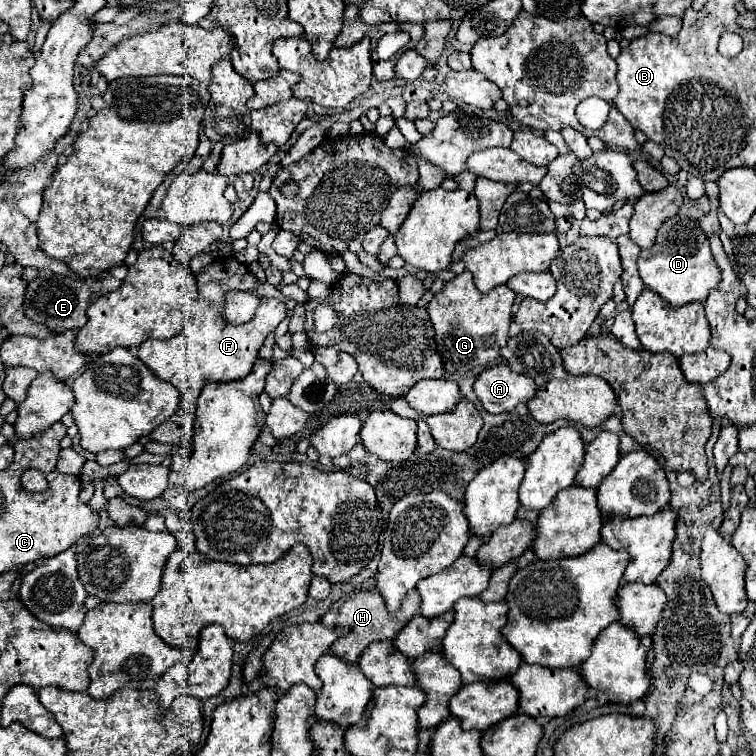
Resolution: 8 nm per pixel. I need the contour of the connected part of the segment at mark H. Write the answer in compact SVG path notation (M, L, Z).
M411 589L401 605L401 609L391 615L383 603L383 597L379 595L379 591L359 591L357 595L353 595L351 599L347 599L339 611L339 621L337 621L337 627L341 627L341 635L339 639L333 643L331 647L331 653L341 657L343 661L347 663L355 663L361 653L373 643L373 641L387 641L387 639L393 639L401 627L405 623L409 623L409 619L413 615L419 613L419 607L421 607L421 597L419 597L419 591L417 589Z

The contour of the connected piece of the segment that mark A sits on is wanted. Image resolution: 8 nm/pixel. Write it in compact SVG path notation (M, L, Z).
M493 365L479 373L475 395L489 413L503 413L515 409L519 403L527 403L535 397L535 383L527 375L513 373L507 365Z

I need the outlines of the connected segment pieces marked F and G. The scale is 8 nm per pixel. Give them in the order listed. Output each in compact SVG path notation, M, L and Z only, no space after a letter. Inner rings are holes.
M235 257L215 261L209 267L205 267L197 277L197 307L201 307L197 319L189 323L181 333L167 341L147 339L139 345L139 359L159 379L173 383L179 389L179 407L175 415L171 415L167 421L163 421L153 433L151 439L159 443L175 445L181 439L193 437L193 423L195 423L195 409L197 409L197 397L201 389L207 383L223 383L223 381L237 381L251 373L253 363L259 355L259 349L267 335L275 331L275 327L285 319L285 303L275 297L263 297L261 305L255 313L255 319L245 325L229 325L221 317L221 303L223 295L229 289L241 289L249 291L255 289L257 277L247 269L247 265L239 263Z
M463 271L453 277L439 293L435 293L433 301L427 305L427 313L435 329L435 343L439 347L439 355L443 355L447 377L455 373L469 373L499 359L499 351L509 339L513 301L515 295L507 285L499 285L489 293L479 293L473 285L471 271Z

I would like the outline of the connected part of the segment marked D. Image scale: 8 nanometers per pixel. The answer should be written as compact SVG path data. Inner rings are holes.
M681 215L663 223L657 241L653 247L641 251L637 265L645 287L659 293L659 297L673 307L681 307L691 301L705 301L711 289L719 283L719 269L711 257L705 233L693 219Z

